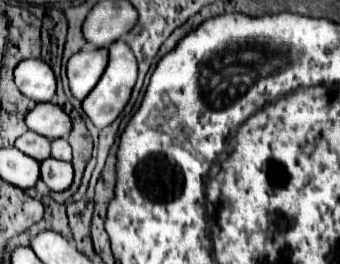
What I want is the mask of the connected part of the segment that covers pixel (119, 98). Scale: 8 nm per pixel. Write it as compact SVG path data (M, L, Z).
M124 40L114 42L108 50L110 50L110 62L108 62L100 82L94 86L94 90L82 102L84 112L94 122L96 128L106 128L108 124L112 124L118 118L118 114L124 110L124 106L126 106L126 102L128 102L130 94L132 94L132 88L136 84L136 74L138 74L136 58L134 58L130 46L126 46Z

